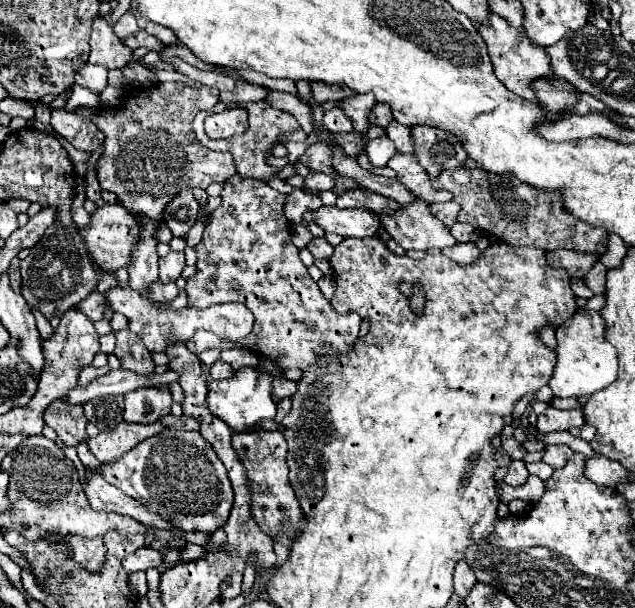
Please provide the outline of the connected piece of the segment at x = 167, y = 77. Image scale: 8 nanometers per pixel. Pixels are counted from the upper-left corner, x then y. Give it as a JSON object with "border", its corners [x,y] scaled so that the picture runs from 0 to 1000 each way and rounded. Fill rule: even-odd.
{"border":[[[230,109],[230,112],[236,112],[239,118],[246,118],[246,125],[249,125],[249,132],[252,132],[252,135],[288,135],[293,137],[296,141],[310,146],[318,141],[313,135],[301,132],[294,125],[280,118],[261,118],[261,115],[252,115],[252,118],[249,118],[249,115],[243,115],[239,109]]]}

